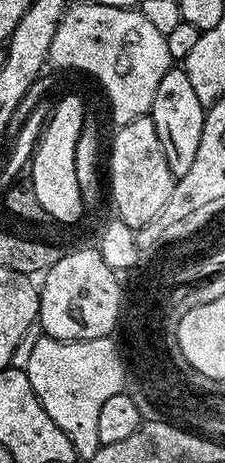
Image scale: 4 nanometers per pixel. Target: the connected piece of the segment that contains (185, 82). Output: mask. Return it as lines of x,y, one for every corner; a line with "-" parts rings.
173,66
163,76
162,82
158,82
158,94
154,94
150,115
154,122
154,130
158,134
158,142
162,142
162,154
166,154
166,166
170,166
173,178
187,174
194,163
194,157
198,155
205,111
206,105
198,102
198,93
184,73
183,67

